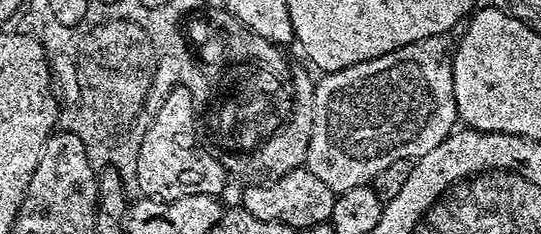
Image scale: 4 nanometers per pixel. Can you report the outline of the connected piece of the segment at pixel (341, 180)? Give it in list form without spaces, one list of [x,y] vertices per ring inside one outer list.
[[[433,35],[392,49],[375,59],[348,65],[321,76],[314,85],[314,103],[308,116],[310,139],[305,168],[335,193],[373,184],[376,173],[392,161],[417,161],[447,139],[459,122],[452,85],[452,43],[446,35]]]

